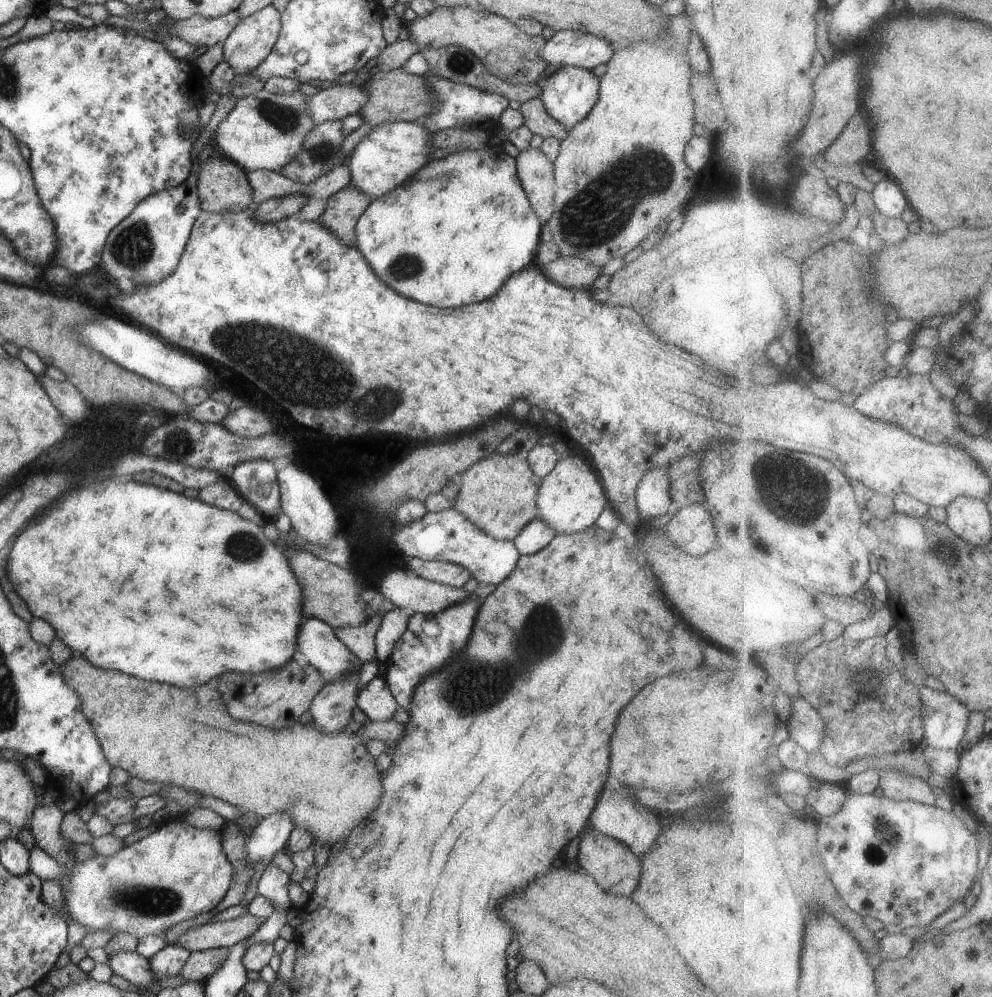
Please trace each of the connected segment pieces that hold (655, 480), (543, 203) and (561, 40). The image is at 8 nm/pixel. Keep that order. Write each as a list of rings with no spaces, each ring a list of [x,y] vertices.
[[[656,467],[648,471],[638,485],[635,499],[642,522],[652,518],[656,521],[670,508],[672,500],[667,470],[668,467]]]
[[[536,148],[520,151],[515,161],[518,178],[532,208],[543,224],[548,223],[555,209],[553,161]]]
[[[566,29],[556,31],[555,34],[543,44],[539,52],[539,57],[547,65],[550,64],[550,66],[563,67],[572,65],[592,71],[592,69],[596,68],[599,64],[607,64],[612,58],[613,53],[611,44],[604,37],[597,37],[582,31]]]

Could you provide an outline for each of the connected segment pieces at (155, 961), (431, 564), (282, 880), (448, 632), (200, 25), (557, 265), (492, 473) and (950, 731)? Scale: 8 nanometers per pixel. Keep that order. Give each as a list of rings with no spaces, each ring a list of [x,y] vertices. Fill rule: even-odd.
[[[168,943],[159,952],[148,959],[150,970],[156,981],[181,974],[190,951],[178,945]]]
[[[412,557],[407,560],[407,566],[422,578],[459,589],[473,577],[468,568],[448,561],[423,561]]]
[[[270,863],[256,884],[256,894],[262,895],[264,898],[270,899],[275,909],[286,912],[292,908],[292,903],[288,897],[288,882],[290,882],[290,874],[288,871],[280,869],[277,863]]]
[[[475,595],[461,603],[453,604],[435,615],[414,613],[408,621],[406,632],[396,642],[390,658],[384,662],[386,674],[383,679],[396,702],[404,709],[408,708],[416,686],[427,679],[434,671],[440,671],[442,665],[454,662],[456,654],[467,644],[474,626],[478,609],[481,608],[480,600]],[[432,620],[440,628],[436,636],[429,636],[424,632],[424,622]]]
[[[230,11],[215,19],[194,15],[182,21],[172,21],[167,15],[161,16],[161,20],[165,19],[172,23],[171,35],[187,40],[192,46],[210,48],[218,43],[223,44],[240,22],[241,14],[238,11]]]
[[[560,256],[553,263],[540,268],[546,278],[563,287],[592,290],[593,282],[602,269],[580,257]]]
[[[492,453],[484,460],[475,462],[466,469],[460,477],[460,491],[453,507],[461,512],[469,521],[472,521],[482,531],[498,540],[511,540],[526,526],[532,519],[537,518],[538,509],[536,506],[537,494],[541,478],[532,472],[530,463],[525,457],[517,453]]]
[[[926,685],[919,689],[924,703],[925,747],[956,750],[968,734],[973,710],[948,690],[941,692]]]

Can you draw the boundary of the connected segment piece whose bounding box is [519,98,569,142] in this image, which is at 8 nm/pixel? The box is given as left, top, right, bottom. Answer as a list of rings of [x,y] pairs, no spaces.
[[[540,98],[523,102],[519,111],[524,117],[525,125],[534,135],[540,135],[544,138],[552,137],[562,142],[569,133],[569,130],[562,123],[549,115]]]

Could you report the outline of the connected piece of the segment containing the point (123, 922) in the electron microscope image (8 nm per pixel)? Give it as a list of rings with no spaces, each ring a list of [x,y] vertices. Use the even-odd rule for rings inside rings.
[[[182,814],[179,817],[172,817],[168,823],[164,823],[148,836],[130,844],[127,847],[122,847],[114,856],[105,857],[102,855],[95,854],[94,857],[89,857],[87,861],[75,862],[75,866],[72,869],[66,871],[62,869],[61,866],[51,859],[44,850],[42,850],[38,845],[35,845],[29,851],[29,870],[32,871],[41,880],[53,879],[57,880],[62,888],[62,893],[64,900],[67,902],[69,908],[69,914],[75,921],[78,921],[82,926],[89,928],[89,932],[96,932],[102,930],[115,930],[118,933],[130,933],[138,938],[143,936],[148,936],[148,934],[162,935],[163,931],[169,926],[171,928],[182,922],[183,920],[188,920],[189,918],[194,918],[198,914],[206,914],[206,912],[212,912],[220,901],[224,898],[226,891],[230,888],[230,882],[232,882],[233,869],[232,864],[228,861],[224,850],[222,849],[223,837],[220,830],[208,829],[208,828],[198,828],[190,825],[185,820],[185,815]]]

